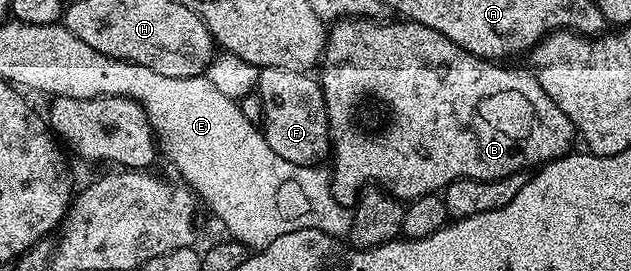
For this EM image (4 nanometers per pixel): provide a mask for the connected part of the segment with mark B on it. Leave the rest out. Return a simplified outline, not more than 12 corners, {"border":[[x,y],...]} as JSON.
{"border":[[342,19],[319,80],[339,203],[574,148],[528,68]]}

